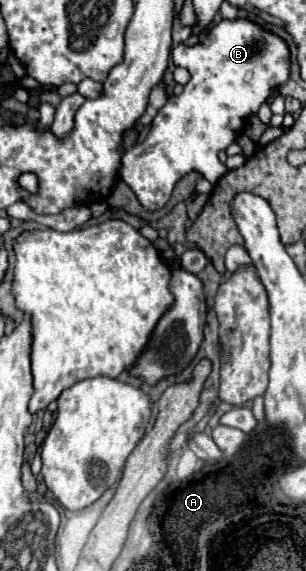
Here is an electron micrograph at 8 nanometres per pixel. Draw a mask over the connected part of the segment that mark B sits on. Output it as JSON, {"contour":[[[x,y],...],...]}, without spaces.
{"contour":[[[222,20],[220,24],[210,28],[204,42],[196,46],[178,44],[172,50],[174,64],[184,66],[192,78],[184,86],[184,92],[180,96],[170,96],[168,102],[158,110],[144,142],[136,144],[132,150],[124,152],[122,156],[120,180],[124,180],[132,188],[132,192],[136,194],[144,210],[154,212],[162,208],[170,200],[176,182],[190,172],[202,174],[202,178],[206,178],[210,184],[216,184],[220,176],[228,172],[228,168],[218,160],[218,152],[226,150],[228,144],[236,140],[246,120],[252,114],[256,114],[258,108],[266,102],[266,98],[270,96],[270,90],[276,90],[280,84],[288,80],[290,76],[288,56],[290,52],[282,38],[262,30],[258,24],[250,20]]]}

